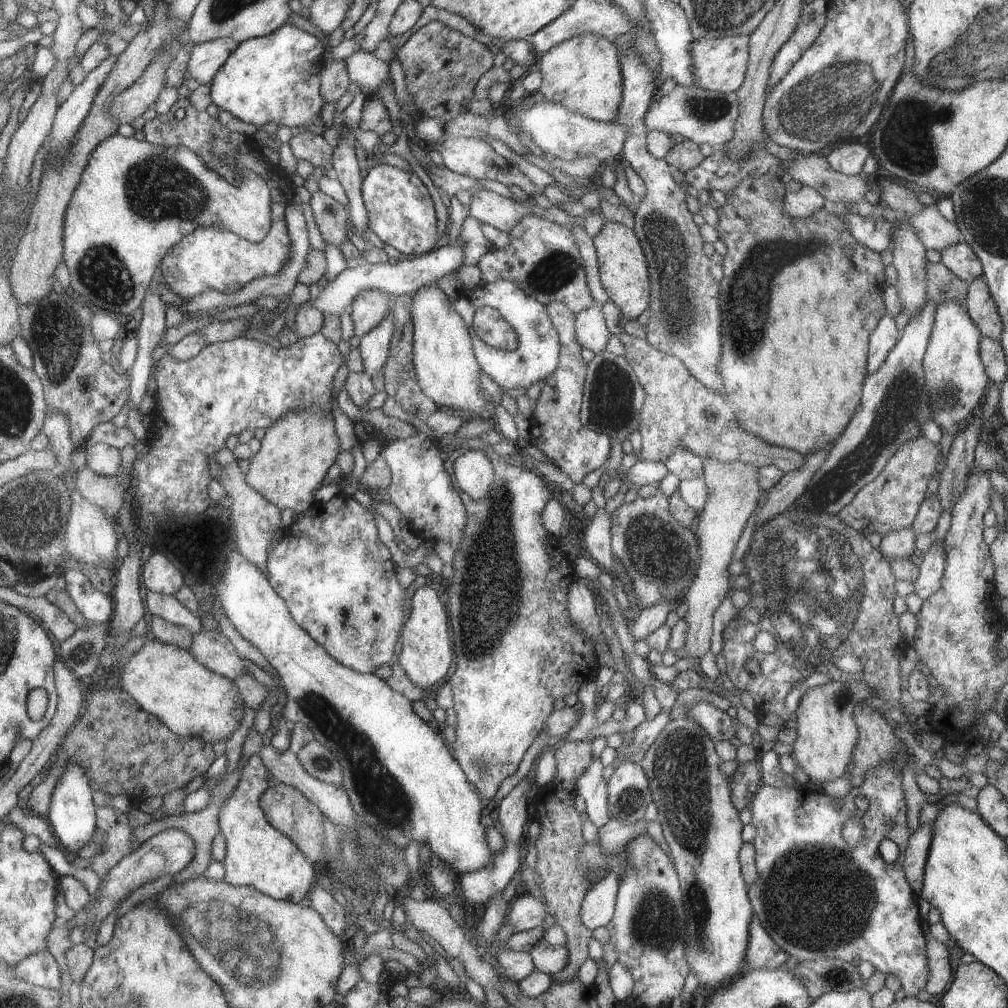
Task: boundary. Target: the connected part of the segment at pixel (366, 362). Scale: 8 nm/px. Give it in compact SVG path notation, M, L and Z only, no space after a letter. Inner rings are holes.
M392 308L387 316L367 334L358 337L358 351L363 372L371 379L384 367L389 352L389 338L393 330Z

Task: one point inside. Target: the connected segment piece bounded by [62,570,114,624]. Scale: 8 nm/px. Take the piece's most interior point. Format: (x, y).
(96, 607)

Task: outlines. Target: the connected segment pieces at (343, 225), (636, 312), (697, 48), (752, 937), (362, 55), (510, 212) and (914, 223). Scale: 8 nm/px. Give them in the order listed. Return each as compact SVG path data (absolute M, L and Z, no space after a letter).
M319 190L311 194L309 205L323 242L340 249L352 232L346 208Z
M605 221L601 230L592 238L592 243L596 252L600 283L608 300L630 319L637 318L648 307L649 283L644 252L635 233L620 223Z
M737 35L716 39L693 39L688 46L693 80L698 87L734 93L743 82L748 59L748 37Z
M753 914L748 926L748 941L744 952L744 964L752 969L779 969L788 957L763 930Z
M357 51L342 60L350 82L355 83L364 96L376 95L377 86L388 77L388 64L373 53Z
M477 189L466 196L469 215L480 223L489 224L497 230L509 232L517 221L525 215L533 214L531 205L524 206L509 197L503 197L493 191Z
M934 204L923 207L918 214L908 216L908 221L926 249L940 251L962 241L957 226L945 220Z

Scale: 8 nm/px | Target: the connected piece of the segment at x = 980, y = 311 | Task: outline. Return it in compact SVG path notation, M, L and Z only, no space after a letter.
M977 277L968 284L964 306L969 318L979 329L981 337L1000 340L1002 320L983 278Z

